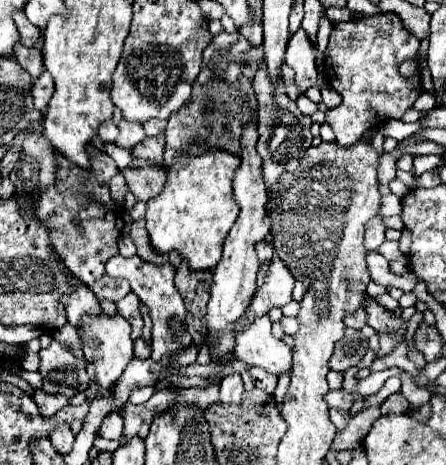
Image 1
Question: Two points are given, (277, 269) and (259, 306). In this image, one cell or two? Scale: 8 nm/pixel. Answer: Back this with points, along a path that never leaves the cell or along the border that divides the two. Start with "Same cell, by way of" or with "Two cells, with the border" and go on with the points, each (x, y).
Same cell, by way of (268, 289)

